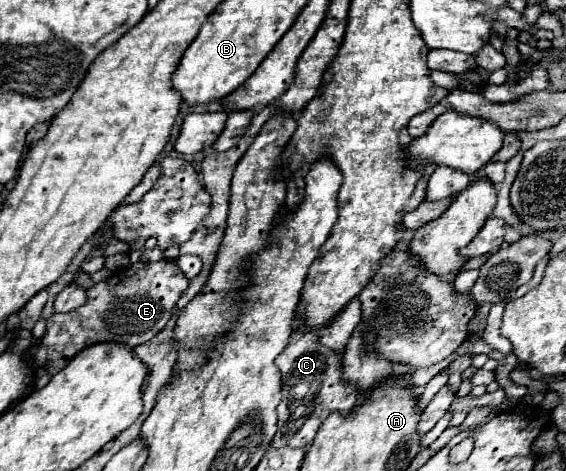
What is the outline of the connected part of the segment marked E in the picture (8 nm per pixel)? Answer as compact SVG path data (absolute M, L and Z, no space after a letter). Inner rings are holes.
M167 258L155 264L135 262L129 268L115 272L109 280L97 282L91 290L87 290L87 302L79 310L51 316L47 322L49 330L37 346L37 354L33 354L35 368L41 368L53 378L75 354L87 346L99 342L119 342L123 346L135 348L145 344L165 328L187 284L189 282L177 262Z

